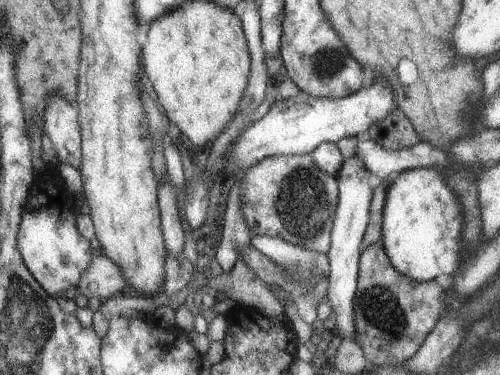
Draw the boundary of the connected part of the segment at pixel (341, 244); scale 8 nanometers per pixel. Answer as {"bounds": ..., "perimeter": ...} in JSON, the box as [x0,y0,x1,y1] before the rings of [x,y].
{"bounds":[327,156,372,341],"perimeter":[[[353,156],[345,159],[335,179],[338,183],[338,206],[334,212],[333,229],[330,231],[329,275],[327,280],[327,303],[335,313],[335,330],[342,341],[355,339],[355,317],[353,317],[353,297],[357,285],[358,261],[362,253],[362,238],[369,220],[372,191],[367,179],[369,171]]]}

